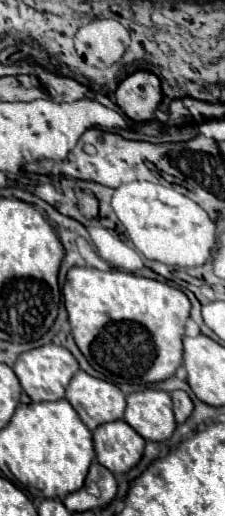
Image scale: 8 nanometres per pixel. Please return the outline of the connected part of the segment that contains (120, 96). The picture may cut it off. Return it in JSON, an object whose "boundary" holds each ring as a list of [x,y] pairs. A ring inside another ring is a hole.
{"boundary":[[[135,72],[127,76],[117,92],[117,106],[137,124],[155,120],[155,110],[161,102],[161,84],[151,72]]]}

